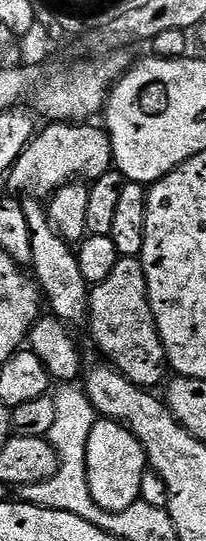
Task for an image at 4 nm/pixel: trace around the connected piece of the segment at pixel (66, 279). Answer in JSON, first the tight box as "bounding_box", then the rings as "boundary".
{"bounding_box":[22,198,90,324],"boundary":[[[25,198],[22,206],[26,213],[26,225],[30,225],[32,234],[30,271],[39,286],[41,296],[46,300],[47,310],[49,307],[52,310],[49,312],[59,319],[61,324],[83,324],[88,318],[90,284],[86,281],[86,277],[82,277],[82,269],[78,269],[78,257],[73,244],[66,243],[62,237],[58,237],[58,233],[54,233],[45,204],[39,198]]]}

